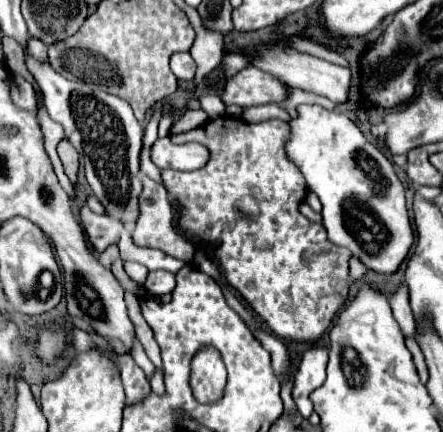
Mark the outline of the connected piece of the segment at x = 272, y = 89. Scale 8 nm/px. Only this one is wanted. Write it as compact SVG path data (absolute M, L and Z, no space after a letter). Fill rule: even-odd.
M246 67L242 69L242 73L230 77L220 95L226 107L228 105L254 107L264 103L278 103L284 97L286 97L286 85L254 67Z

